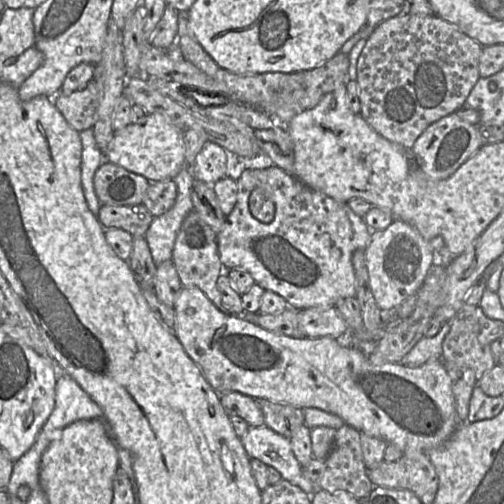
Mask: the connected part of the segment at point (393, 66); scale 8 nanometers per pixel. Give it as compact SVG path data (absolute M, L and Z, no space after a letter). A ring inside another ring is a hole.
M399 15L381 22L375 26L371 35L367 38L365 46L359 55L356 69L356 82L359 87L359 100L360 100L360 115L364 120L382 137L397 143L406 149L412 149L417 138L429 127L432 123L440 120L441 118L456 112L463 108L463 105L469 96L471 90L480 78L479 75L479 59L482 51L482 46L464 34L457 26L443 20L437 15Z

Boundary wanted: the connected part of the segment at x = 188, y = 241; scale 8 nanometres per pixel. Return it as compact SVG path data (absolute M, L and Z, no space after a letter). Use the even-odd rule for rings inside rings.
M192 210L181 225L175 241L172 261L183 287L199 288L221 312L232 314L223 304L217 288L218 277L226 272L218 253L217 235L196 210Z

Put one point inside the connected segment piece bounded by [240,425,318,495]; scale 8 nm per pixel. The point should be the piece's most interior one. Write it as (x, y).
(274, 450)

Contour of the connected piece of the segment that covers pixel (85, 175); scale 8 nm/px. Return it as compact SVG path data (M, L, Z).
M86 129L80 133L82 142L81 157L81 183L85 200L91 212L97 217L102 203L96 196L93 178L96 170L105 160L105 154L99 149L93 134L93 130Z

